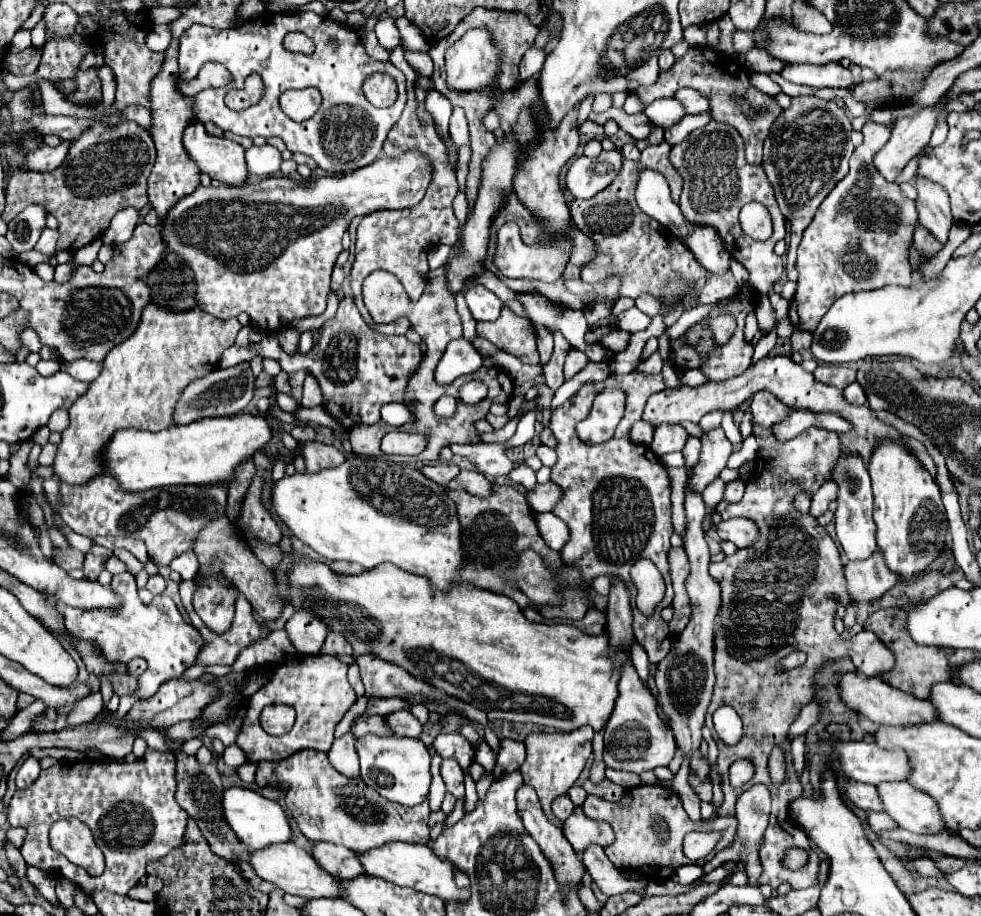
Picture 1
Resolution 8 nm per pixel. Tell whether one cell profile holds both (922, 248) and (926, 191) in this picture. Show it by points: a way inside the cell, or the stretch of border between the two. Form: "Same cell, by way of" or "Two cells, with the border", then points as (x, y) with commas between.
Two cells, with the border (918, 223), (929, 230), (942, 245)

